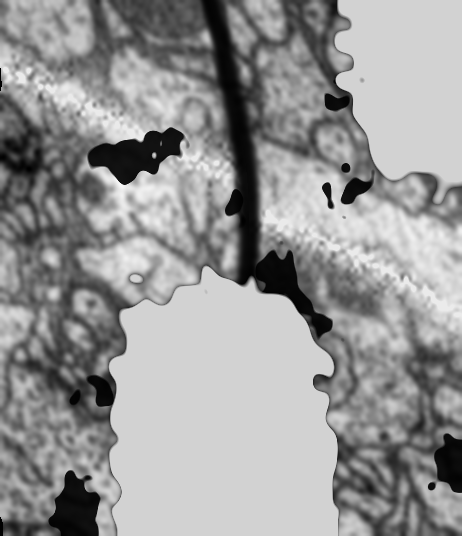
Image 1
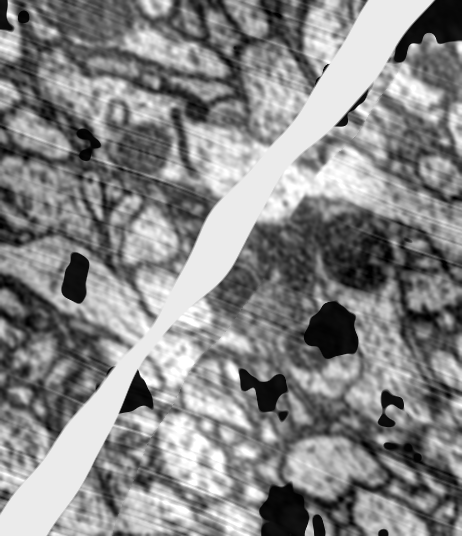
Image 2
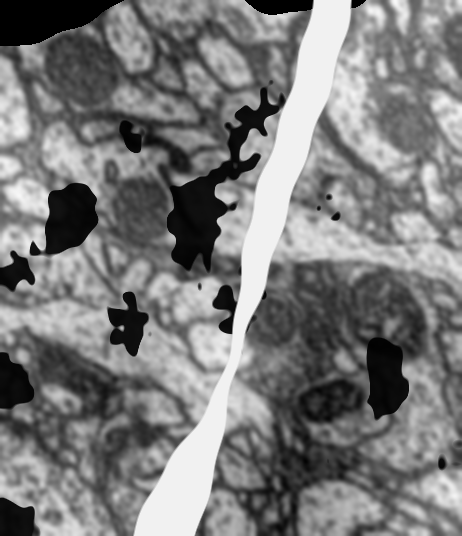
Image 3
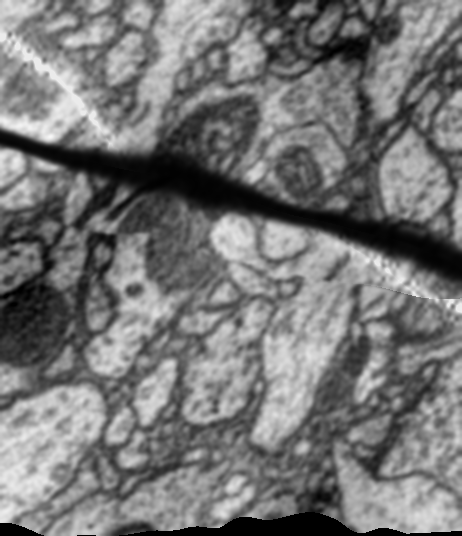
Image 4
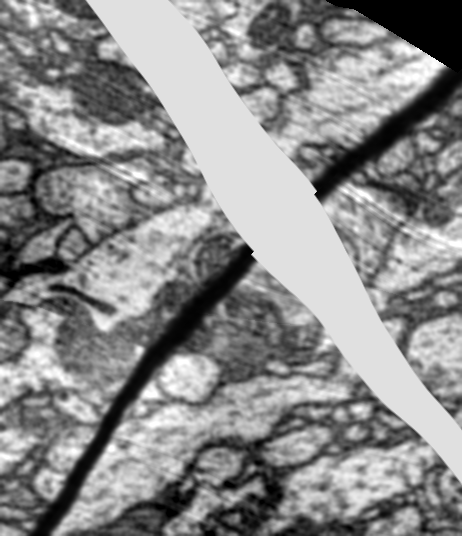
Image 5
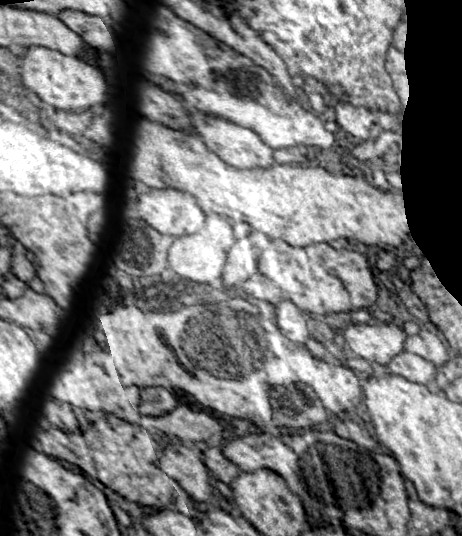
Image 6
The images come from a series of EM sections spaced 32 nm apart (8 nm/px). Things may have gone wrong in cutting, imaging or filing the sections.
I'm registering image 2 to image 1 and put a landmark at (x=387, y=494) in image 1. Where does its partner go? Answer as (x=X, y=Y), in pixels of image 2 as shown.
(x=437, y=489)

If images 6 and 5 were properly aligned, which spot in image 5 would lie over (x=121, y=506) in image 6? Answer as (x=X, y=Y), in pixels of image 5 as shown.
(x=62, y=158)

